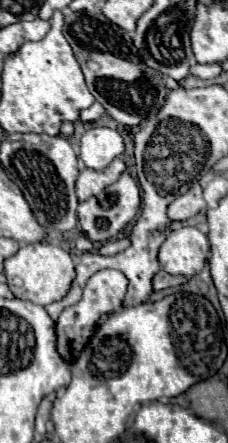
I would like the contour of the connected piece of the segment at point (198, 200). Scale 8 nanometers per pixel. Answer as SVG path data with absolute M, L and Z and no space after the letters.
M196 184L184 196L176 198L168 206L168 216L170 216L170 220L188 220L188 218L196 216L202 208L204 208L202 188L200 188L200 184Z

